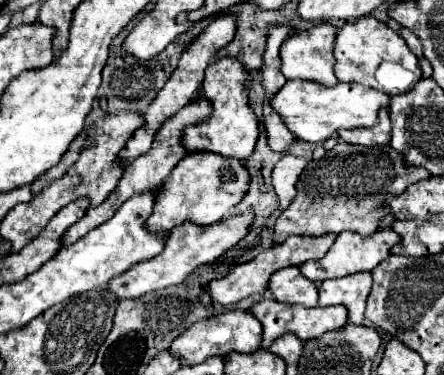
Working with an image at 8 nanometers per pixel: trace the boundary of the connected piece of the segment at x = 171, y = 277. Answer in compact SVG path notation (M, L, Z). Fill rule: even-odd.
M240 214L240 216L228 218L228 220L220 220L216 224L210 224L210 226L198 226L198 224L192 224L192 222L184 222L184 224L170 230L170 238L168 238L164 250L158 256L154 256L150 260L142 260L140 264L122 272L120 276L116 276L110 282L108 288L120 300L124 300L124 298L140 298L142 294L154 292L158 288L176 286L176 284L184 282L186 276L194 268L214 262L218 256L222 256L232 246L236 246L242 238L246 238L252 224L254 224L254 214Z

